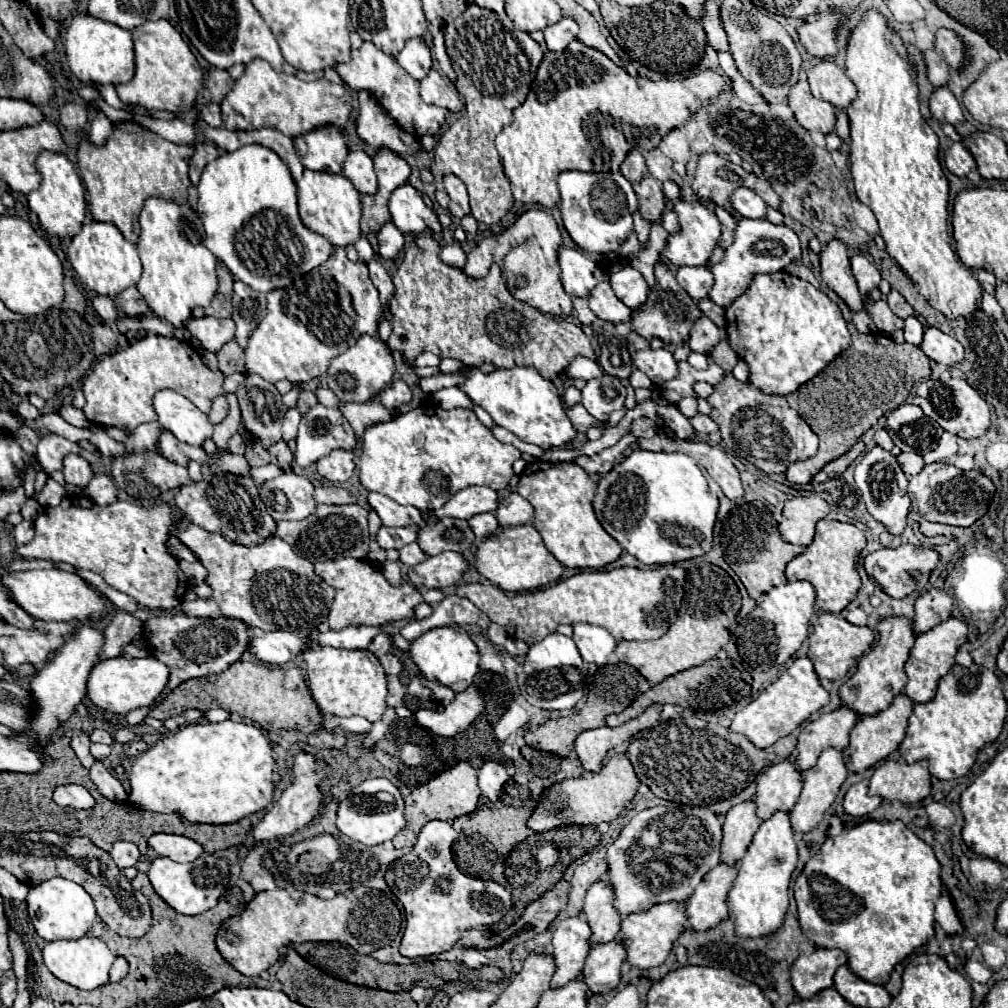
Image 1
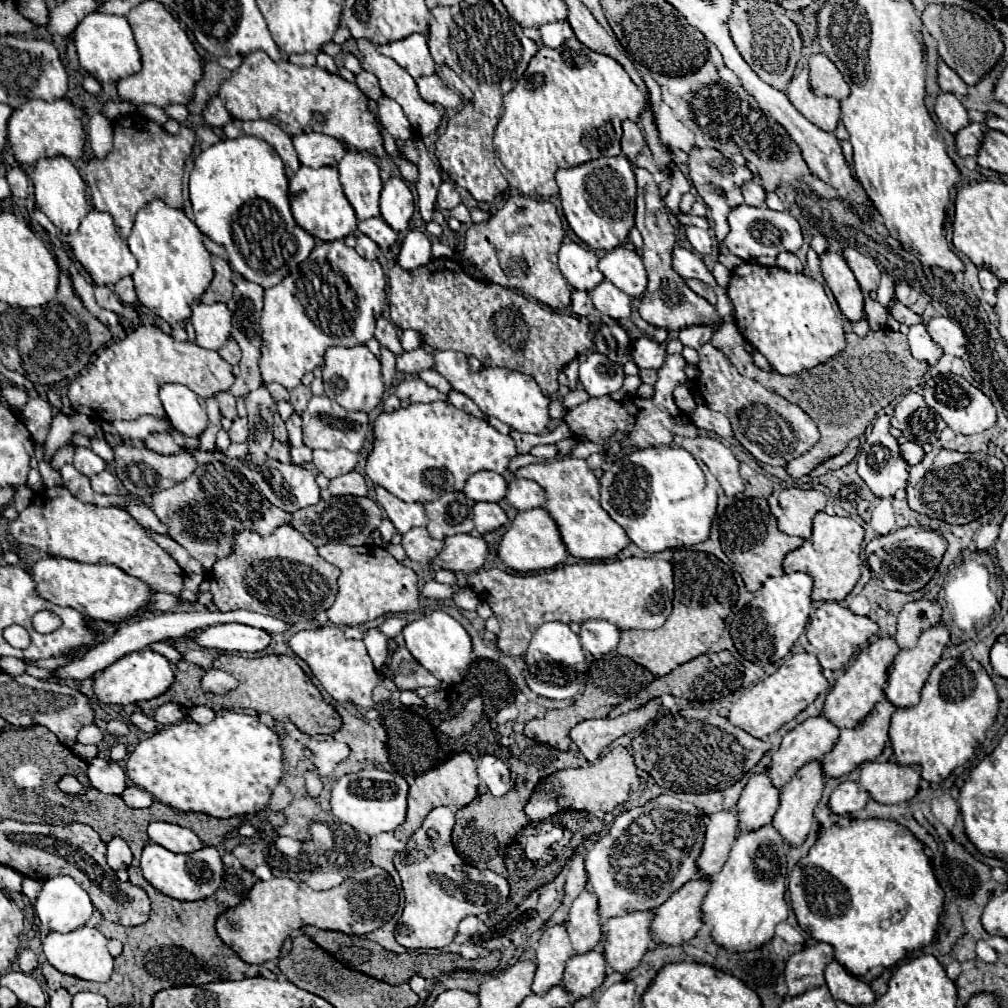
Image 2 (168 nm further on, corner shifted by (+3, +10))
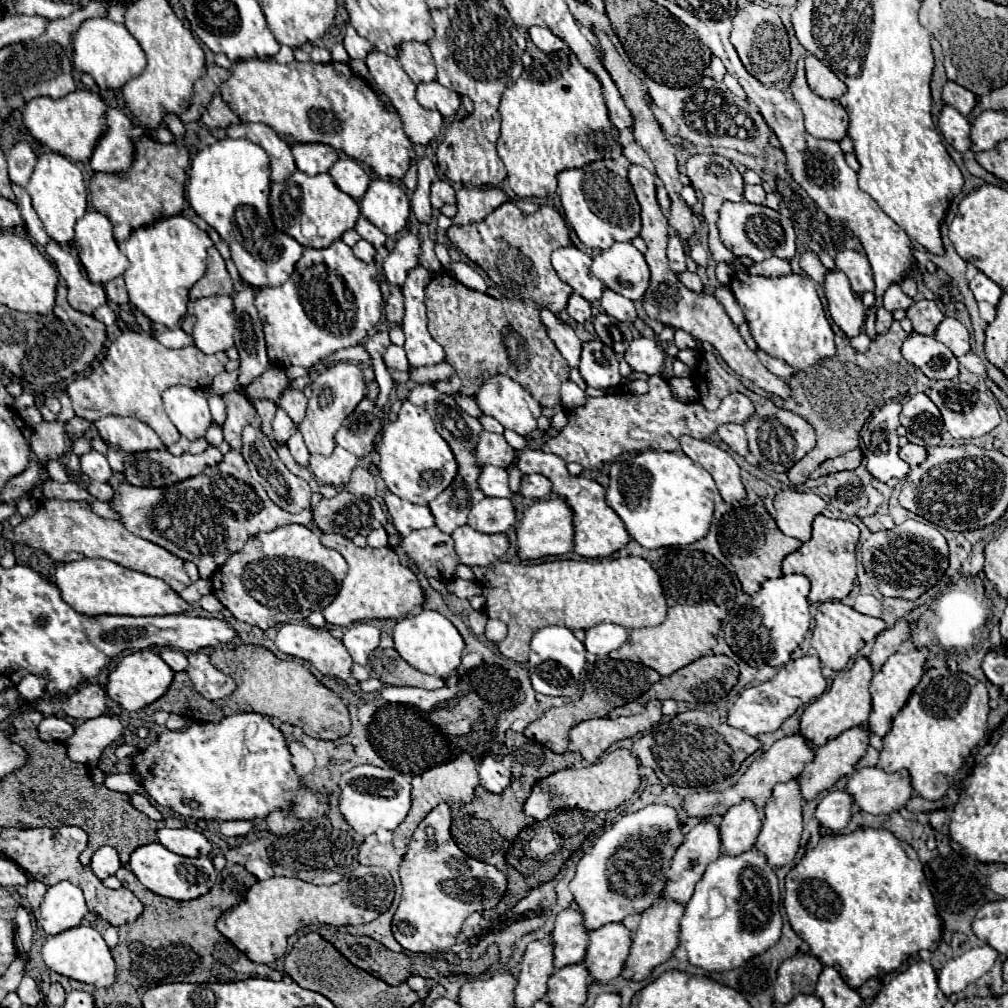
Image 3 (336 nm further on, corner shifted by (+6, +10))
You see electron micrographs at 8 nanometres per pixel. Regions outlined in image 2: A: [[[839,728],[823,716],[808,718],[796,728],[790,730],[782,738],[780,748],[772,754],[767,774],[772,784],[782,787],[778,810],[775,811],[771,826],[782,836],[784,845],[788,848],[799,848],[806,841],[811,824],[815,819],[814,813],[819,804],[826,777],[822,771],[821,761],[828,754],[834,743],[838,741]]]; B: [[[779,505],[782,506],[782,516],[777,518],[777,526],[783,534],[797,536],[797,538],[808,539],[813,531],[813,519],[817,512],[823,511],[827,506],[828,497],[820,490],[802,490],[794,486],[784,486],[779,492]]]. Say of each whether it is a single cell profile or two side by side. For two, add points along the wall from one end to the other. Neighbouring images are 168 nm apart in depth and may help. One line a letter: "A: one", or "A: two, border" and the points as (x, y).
A: two, border (820, 761), (808, 761), (802, 765), (782, 787)
B: one

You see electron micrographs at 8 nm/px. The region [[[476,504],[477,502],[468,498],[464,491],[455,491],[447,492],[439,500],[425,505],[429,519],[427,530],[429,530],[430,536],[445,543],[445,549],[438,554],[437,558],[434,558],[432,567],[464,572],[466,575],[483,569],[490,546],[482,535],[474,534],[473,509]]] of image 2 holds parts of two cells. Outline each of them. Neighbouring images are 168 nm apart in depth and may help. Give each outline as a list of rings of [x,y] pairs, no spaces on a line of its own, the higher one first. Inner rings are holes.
[[[464,491],[447,492],[425,505],[430,536],[445,540],[455,534],[474,533],[473,509],[477,504]]]
[[[474,533],[455,534],[443,540],[445,549],[434,558],[432,567],[444,568],[466,575],[483,569],[488,556],[488,542]]]

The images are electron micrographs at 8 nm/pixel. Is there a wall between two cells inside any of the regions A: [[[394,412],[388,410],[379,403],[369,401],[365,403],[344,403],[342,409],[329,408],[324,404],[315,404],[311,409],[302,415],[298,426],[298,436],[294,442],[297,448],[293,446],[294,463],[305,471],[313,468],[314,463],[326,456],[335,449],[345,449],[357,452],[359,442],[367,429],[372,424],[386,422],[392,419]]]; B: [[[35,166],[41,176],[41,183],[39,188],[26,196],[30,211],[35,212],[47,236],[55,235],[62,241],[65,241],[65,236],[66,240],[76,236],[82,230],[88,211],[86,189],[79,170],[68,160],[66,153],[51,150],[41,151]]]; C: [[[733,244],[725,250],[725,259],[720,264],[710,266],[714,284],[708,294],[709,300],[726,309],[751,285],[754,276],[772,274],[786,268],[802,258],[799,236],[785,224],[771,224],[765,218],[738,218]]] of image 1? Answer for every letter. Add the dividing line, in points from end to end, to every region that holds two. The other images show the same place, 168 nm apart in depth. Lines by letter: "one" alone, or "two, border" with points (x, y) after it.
A: two, border (340, 409), (339, 411), (348, 421), (359, 441)
B: one
C: one

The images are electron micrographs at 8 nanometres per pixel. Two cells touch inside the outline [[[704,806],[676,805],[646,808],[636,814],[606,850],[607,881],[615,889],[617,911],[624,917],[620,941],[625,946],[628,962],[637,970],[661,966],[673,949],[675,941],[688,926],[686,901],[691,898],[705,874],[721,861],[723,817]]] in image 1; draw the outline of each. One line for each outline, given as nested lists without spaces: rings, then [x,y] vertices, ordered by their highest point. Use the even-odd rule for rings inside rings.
[[[676,804],[646,808],[609,845],[606,879],[615,889],[614,905],[623,917],[671,900],[686,902],[705,874],[722,862],[723,817],[709,809]]]
[[[678,900],[655,904],[647,910],[628,914],[622,921],[620,931],[620,941],[625,946],[626,960],[637,970],[661,966],[687,926],[686,902]]]

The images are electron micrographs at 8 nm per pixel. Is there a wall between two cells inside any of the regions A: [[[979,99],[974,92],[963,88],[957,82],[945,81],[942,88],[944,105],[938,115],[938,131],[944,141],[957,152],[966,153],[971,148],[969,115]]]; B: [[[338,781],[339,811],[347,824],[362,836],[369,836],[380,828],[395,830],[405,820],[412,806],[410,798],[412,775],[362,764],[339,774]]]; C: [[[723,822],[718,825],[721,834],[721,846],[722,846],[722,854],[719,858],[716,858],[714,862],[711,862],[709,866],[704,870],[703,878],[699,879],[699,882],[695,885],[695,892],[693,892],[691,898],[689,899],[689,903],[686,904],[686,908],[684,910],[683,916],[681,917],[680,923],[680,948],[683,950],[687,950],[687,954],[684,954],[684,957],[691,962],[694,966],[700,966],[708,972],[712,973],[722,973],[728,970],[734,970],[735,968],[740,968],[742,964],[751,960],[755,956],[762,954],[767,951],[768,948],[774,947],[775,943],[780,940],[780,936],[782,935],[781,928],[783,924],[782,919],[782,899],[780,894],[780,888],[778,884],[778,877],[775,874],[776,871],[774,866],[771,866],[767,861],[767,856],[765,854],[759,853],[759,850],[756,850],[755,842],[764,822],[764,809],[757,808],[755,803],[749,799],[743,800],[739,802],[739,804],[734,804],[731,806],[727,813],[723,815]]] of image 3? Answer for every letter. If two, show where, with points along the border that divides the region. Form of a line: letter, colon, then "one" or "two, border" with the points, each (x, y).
A: two, border (944, 104), (952, 105), (968, 117)
B: one
C: two, border (754, 847), (734, 855), (722, 853)

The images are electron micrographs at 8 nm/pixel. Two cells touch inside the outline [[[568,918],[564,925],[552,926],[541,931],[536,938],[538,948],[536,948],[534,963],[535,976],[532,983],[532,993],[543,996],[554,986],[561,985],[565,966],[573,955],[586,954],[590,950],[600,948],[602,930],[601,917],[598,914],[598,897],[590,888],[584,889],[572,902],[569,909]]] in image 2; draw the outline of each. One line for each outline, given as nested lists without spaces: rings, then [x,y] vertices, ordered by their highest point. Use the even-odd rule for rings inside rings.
[[[590,888],[584,889],[572,902],[565,927],[575,955],[600,948],[602,930],[598,914],[598,897]]]
[[[565,925],[552,926],[536,938],[535,976],[532,993],[543,996],[554,986],[561,985],[565,966],[575,955]]]

